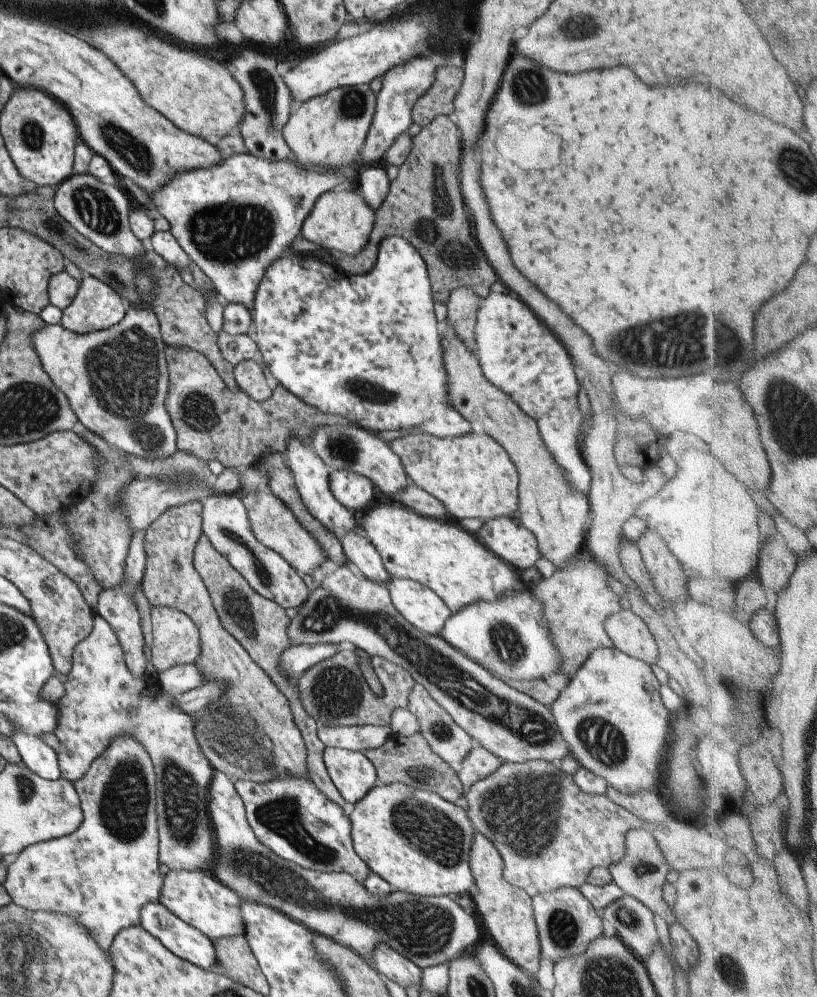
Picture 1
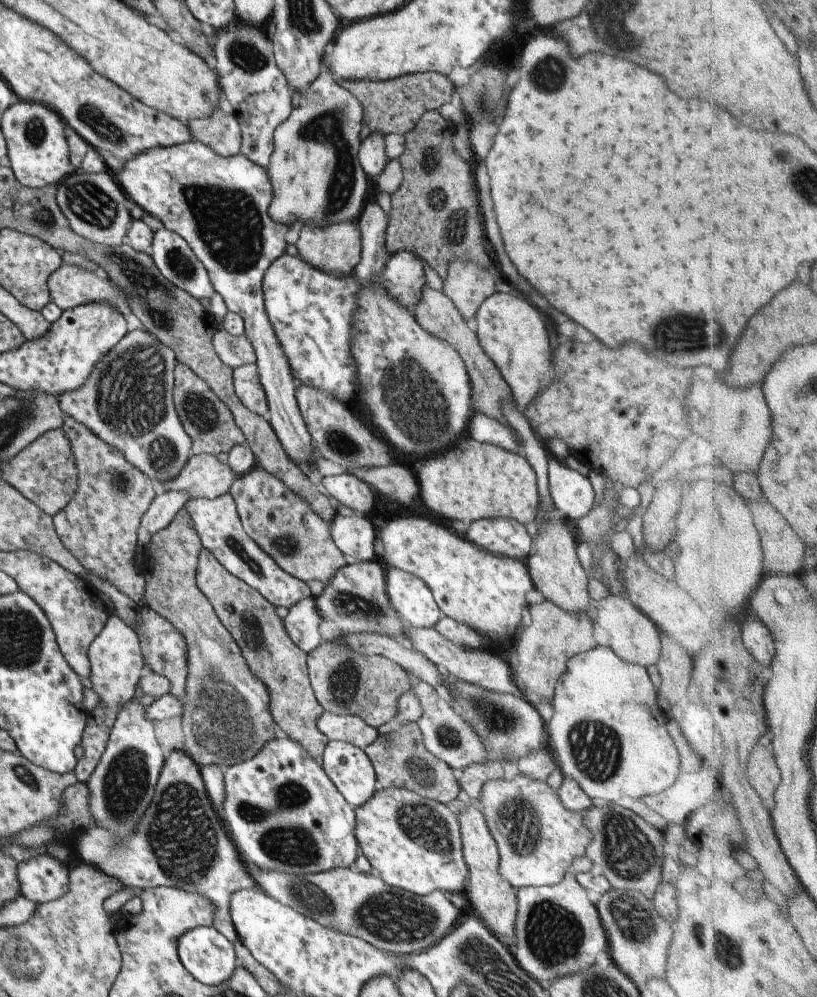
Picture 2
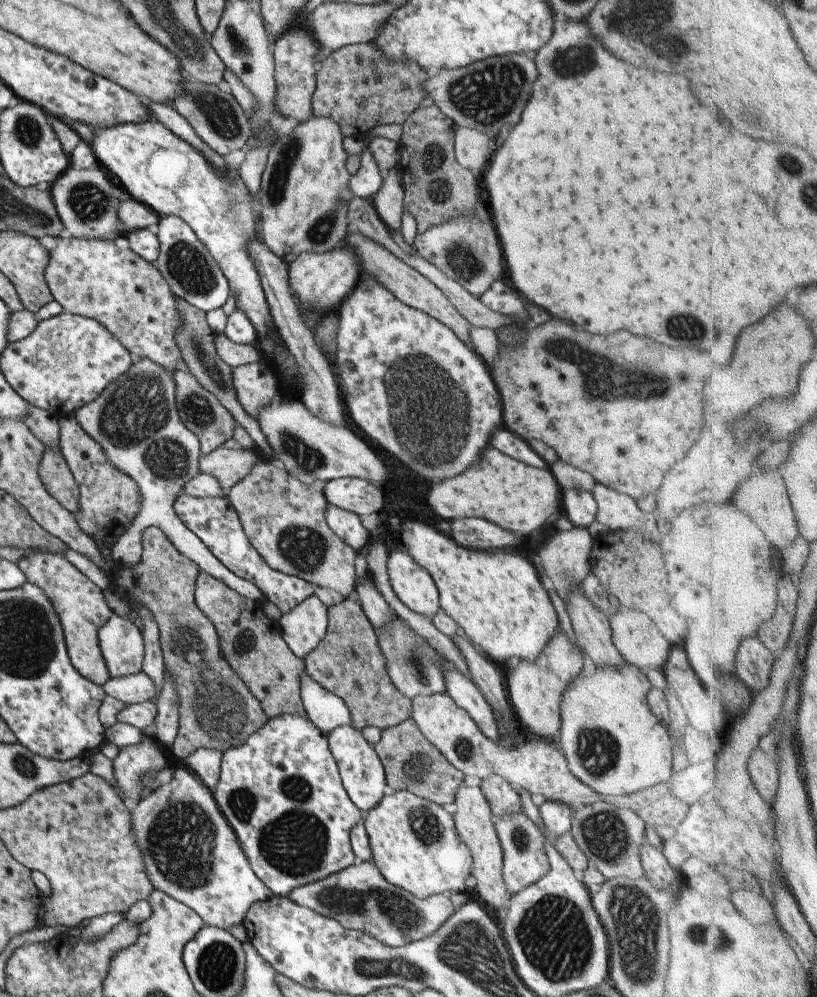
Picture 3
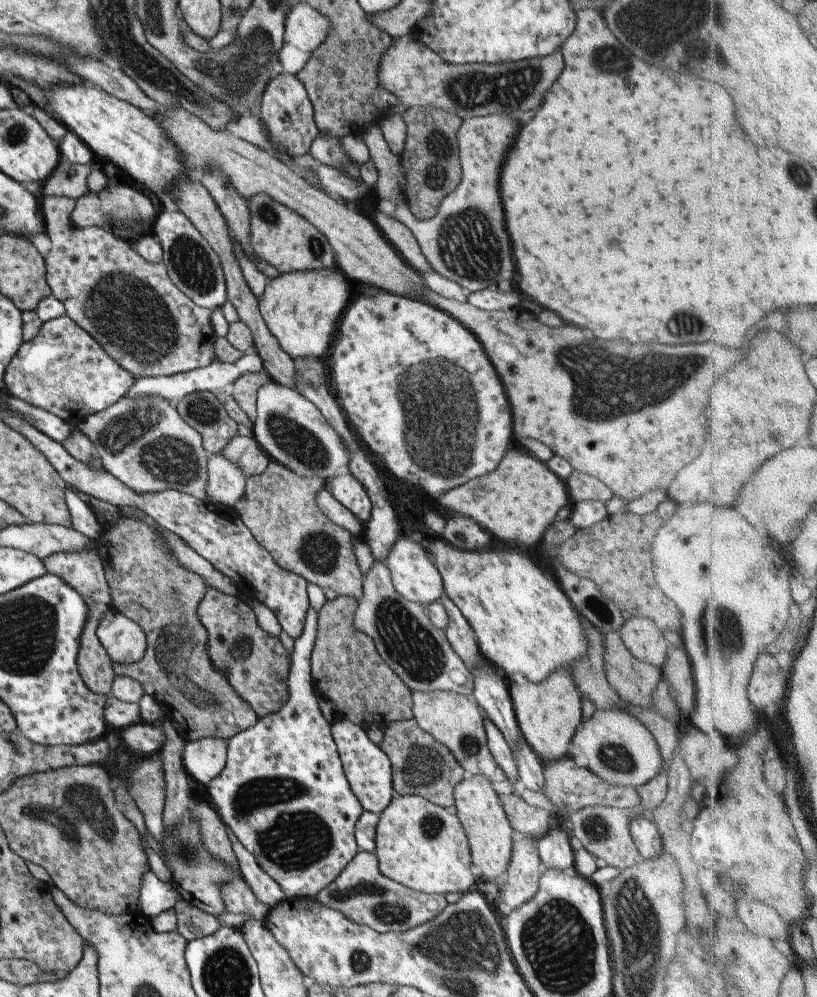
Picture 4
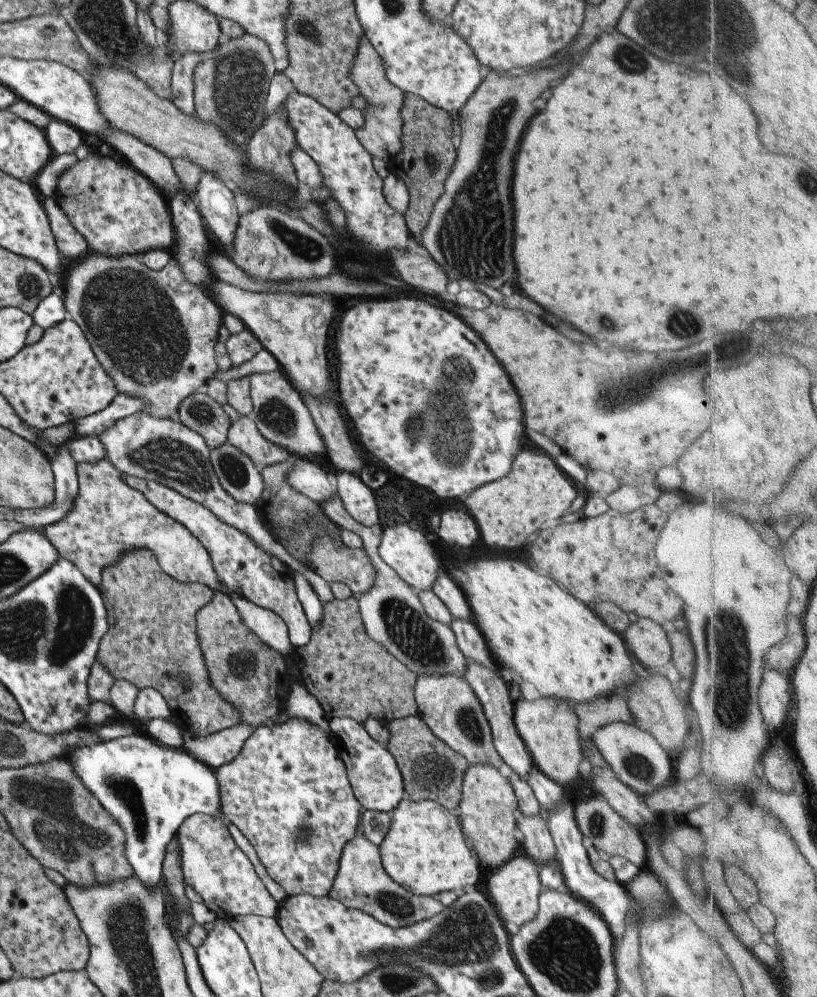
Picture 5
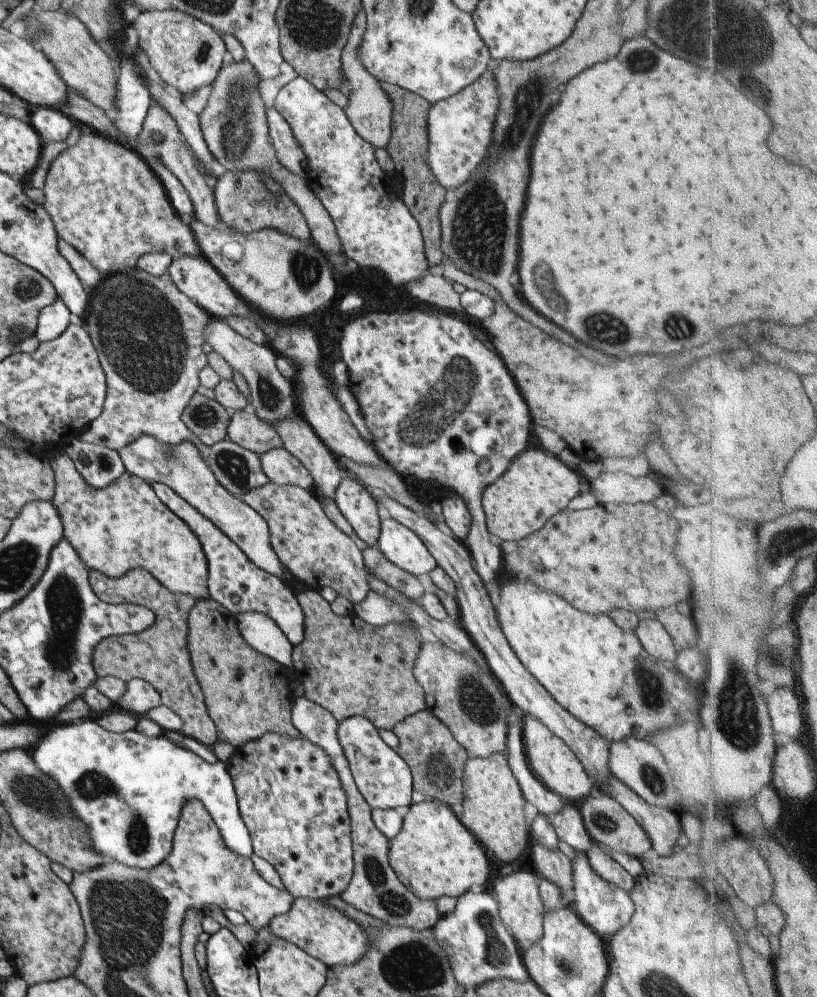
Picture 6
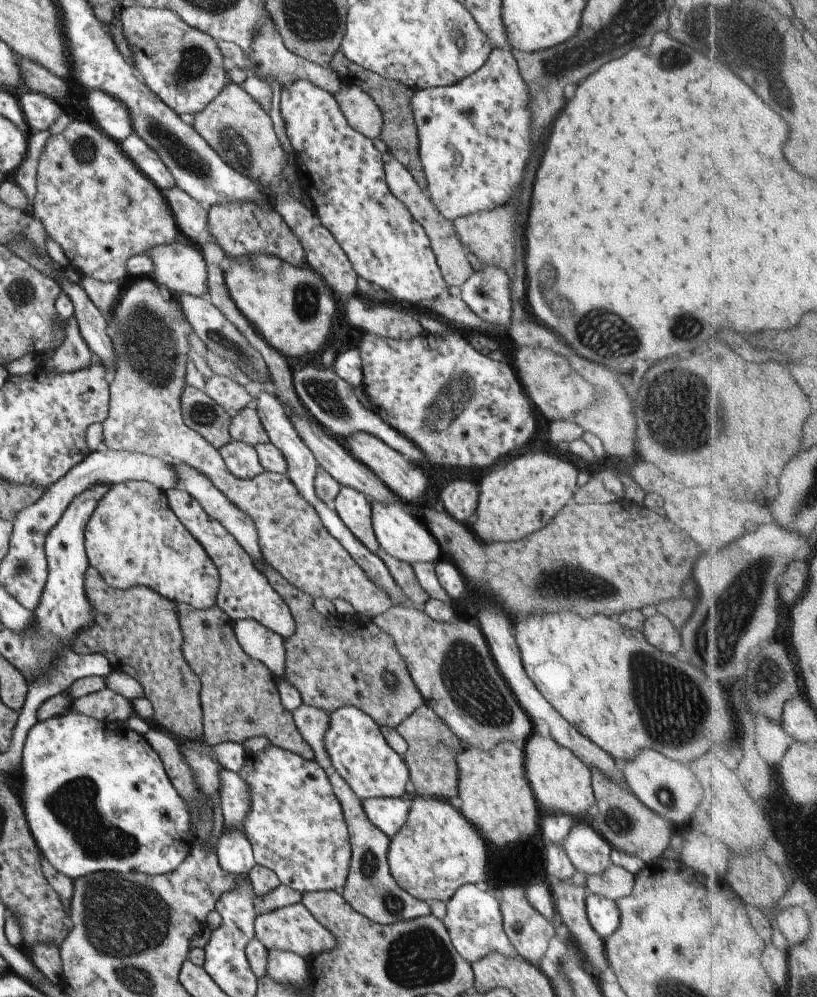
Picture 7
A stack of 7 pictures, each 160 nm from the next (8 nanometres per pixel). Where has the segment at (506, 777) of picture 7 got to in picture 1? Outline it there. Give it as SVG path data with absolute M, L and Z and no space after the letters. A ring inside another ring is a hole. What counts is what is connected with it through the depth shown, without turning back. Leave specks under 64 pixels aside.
M473 832L473 842L469 846L469 870L475 884L475 896L471 899L485 930L491 935L489 938L503 956L535 979L540 959L539 936L533 920L531 897L503 879L503 862L498 851L481 832Z

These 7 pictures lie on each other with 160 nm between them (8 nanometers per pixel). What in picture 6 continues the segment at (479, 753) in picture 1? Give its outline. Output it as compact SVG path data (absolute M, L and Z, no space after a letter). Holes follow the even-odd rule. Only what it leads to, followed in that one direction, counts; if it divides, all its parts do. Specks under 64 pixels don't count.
M529 838L531 847L530 859L535 864L535 873L551 882L568 897L568 906L574 910L572 904L572 878L570 860L559 849L548 849L539 844L534 838Z

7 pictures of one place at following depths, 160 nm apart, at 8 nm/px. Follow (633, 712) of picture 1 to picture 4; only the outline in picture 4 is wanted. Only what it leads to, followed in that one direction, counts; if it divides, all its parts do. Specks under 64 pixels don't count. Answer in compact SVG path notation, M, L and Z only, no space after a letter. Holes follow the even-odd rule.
M621 707L595 709L589 718L581 718L570 743L581 752L581 757L573 759L613 787L635 789L651 781L661 770L661 747L655 742L648 725Z

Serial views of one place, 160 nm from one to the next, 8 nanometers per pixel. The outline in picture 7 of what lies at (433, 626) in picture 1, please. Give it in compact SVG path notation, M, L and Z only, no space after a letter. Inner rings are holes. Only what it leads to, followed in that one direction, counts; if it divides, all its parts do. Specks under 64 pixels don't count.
M370 503L372 531L374 532L379 548L383 549L389 556L403 561L404 563L435 563L442 559L440 548L436 540L428 533L424 524L410 509L406 512L405 505L395 503Z

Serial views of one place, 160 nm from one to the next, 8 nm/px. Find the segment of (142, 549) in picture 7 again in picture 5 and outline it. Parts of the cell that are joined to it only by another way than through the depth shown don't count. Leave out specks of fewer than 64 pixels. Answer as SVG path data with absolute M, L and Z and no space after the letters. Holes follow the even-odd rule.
M107 460L92 463L76 463L78 491L71 510L56 523L45 525L44 535L49 544L57 551L59 558L68 560L95 587L100 583L103 567L114 563L124 552L133 549L149 549L157 559L161 570L181 582L196 582L208 586L212 592L218 588L218 578L212 567L209 555L199 541L177 521L159 512L147 499L136 490L129 488L121 480L121 474Z

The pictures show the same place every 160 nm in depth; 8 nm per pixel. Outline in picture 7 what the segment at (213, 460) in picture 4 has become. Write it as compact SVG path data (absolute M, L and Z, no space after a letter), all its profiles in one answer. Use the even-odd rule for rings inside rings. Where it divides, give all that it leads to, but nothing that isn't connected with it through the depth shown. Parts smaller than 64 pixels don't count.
M231 439L227 444L218 448L224 467L238 479L250 479L261 473L262 466L259 464L254 447L243 441Z

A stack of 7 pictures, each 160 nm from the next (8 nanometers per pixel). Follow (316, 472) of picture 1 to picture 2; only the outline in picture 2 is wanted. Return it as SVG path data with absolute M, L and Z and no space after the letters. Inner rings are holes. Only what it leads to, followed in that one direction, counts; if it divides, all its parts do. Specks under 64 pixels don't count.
M202 142L181 143L170 147L152 148L139 153L134 159L125 162L121 174L115 174L117 183L127 198L133 200L145 213L160 220L162 226L186 240L195 258L206 270L213 290L221 296L228 312L237 313L244 324L244 337L253 347L261 386L268 404L268 423L273 429L279 444L293 464L305 474L317 462L313 455L312 442L300 415L294 391L296 380L292 378L288 362L283 356L278 340L273 334L270 322L264 311L262 297L262 276L271 262L285 253L285 232L290 224L271 220L267 209L272 199L272 186L267 171L253 164L241 153L222 157Z

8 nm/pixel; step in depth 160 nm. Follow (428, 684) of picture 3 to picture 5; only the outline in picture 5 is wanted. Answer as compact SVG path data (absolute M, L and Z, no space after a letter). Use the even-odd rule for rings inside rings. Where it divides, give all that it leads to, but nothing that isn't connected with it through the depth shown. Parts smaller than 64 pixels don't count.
M337 496L319 504L320 509L328 516L329 520L333 521L339 529L345 529L355 533L362 542L362 549L367 555L368 561L374 570L374 579L371 588L368 588L366 593L359 595L356 598L356 604L360 612L360 619L364 628L364 633L376 643L379 643L395 660L407 669L410 670L416 677L431 676L431 675L464 675L466 668L466 658L457 648L456 640L453 631L443 623L433 620L423 610L419 602L416 592L405 584L392 570L383 562L383 559L378 555L379 529L366 527L355 522L343 508L341 501Z

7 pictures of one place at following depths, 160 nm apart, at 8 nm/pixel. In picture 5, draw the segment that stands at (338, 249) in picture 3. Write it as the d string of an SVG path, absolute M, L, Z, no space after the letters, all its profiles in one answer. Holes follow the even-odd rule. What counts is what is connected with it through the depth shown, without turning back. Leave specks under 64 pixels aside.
M212 278L212 283L203 288L205 294L220 308L222 314L229 313L241 320L244 328L251 331L260 342L265 351L269 351L279 364L281 372L285 374L291 386L299 394L307 393L312 397L328 398L327 358L325 348L327 347L327 336L329 322L331 322L331 298L325 298L320 294L290 293L281 291L269 291L254 293L235 288Z

